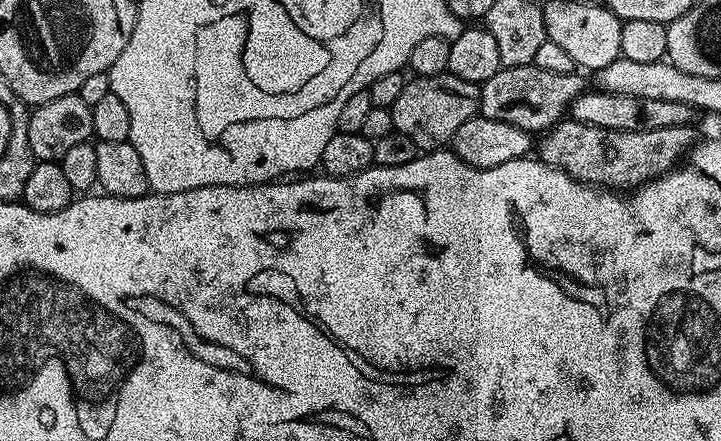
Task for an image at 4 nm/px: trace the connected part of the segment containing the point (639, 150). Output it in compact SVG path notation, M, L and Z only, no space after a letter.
M568 118L539 137L538 158L543 164L562 170L582 184L605 190L635 190L641 184L659 180L687 157L698 140L694 129L685 126L661 132L615 132Z

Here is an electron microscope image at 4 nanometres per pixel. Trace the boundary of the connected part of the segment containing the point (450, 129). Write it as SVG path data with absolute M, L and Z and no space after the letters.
M451 74L412 78L405 83L398 102L392 104L390 111L393 129L410 138L417 150L440 150L458 134L462 122L479 113L480 85Z

